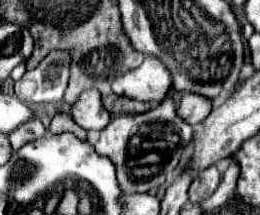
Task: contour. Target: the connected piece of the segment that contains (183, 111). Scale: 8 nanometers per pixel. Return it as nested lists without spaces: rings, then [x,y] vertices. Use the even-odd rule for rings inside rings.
[[[184,94],[178,102],[178,116],[184,120],[184,122],[190,122],[190,124],[200,124],[208,114],[210,114],[210,108],[212,108],[212,102],[206,100],[204,96],[198,96],[198,94]]]

